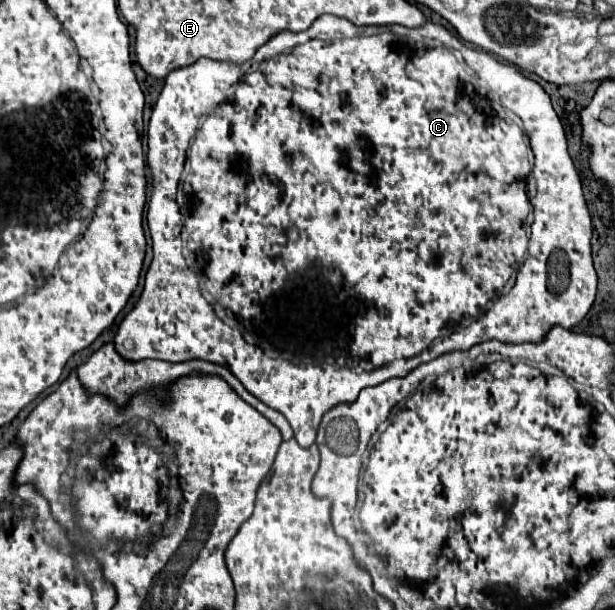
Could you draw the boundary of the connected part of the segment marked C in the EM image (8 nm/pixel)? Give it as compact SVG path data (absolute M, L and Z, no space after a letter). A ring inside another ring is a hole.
M320 16L308 30L304 32L280 32L276 34L274 38L270 38L270 42L266 42L264 46L260 46L256 50L256 54L248 60L248 62L242 62L242 64L232 64L232 62L216 62L216 60L208 60L208 58L200 58L196 64L192 66L186 66L186 68L178 68L174 72L170 72L166 76L166 84L162 88L162 94L154 106L154 112L152 112L152 118L150 118L150 128L148 128L148 170L150 170L150 178L152 178L152 194L150 194L150 202L148 202L148 226L150 226L150 234L152 234L152 248L154 248L154 258L152 258L152 264L146 272L146 282L144 282L144 290L142 290L142 296L138 300L138 304L126 314L126 318L122 320L120 328L118 328L118 334L114 338L114 348L116 352L128 360L128 362L138 362L138 360L148 360L148 358L154 358L154 360L168 360L168 362L186 362L186 360L208 360L208 362L214 362L214 364L220 364L220 366L226 366L242 384L244 388L254 394L258 400L262 400L266 406L278 410L280 414L284 414L284 418L290 422L292 430L294 430L294 438L298 440L298 444L302 448L308 448L314 444L314 438L316 438L316 430L318 430L318 424L322 420L322 416L338 406L338 404L344 404L344 402L354 402L360 394L362 388L368 388L368 386L376 386L376 384L382 384L384 380L390 380L390 378L402 378L406 376L412 368L418 368L422 362L430 362L446 352L456 352L456 350L470 350L472 346L480 344L480 342L486 342L486 340L498 340L498 342L506 342L506 344L524 344L524 342L542 342L548 334L550 328L554 326L562 326L562 328L574 328L590 310L592 302L594 302L594 296L596 296L598 276L594 266L592 266L592 256L590 256L590 236L592 236L592 220L590 220L590 214L588 214L588 208L586 208L586 202L584 202L584 196L582 196L582 184L580 184L580 176L572 164L572 158L566 150L566 136L564 136L564 128L562 128L562 122L560 118L556 116L554 108L552 108L552 102L550 102L550 96L542 90L542 86L526 76L522 76L518 72L516 66L510 66L510 64L502 64L500 60L492 58L492 54L488 52L476 52L474 48L468 48L459 38L454 36L452 31L446 30L444 26L440 24L432 24L432 22L426 22L424 26L420 28L402 28L402 26L356 26L352 24L350 20L346 18L338 18L338 16ZM178 186L182 186L186 198L188 198L188 206L184 210L183 225L188 232L188 238L186 242L180 238L180 208L176 204L176 194L178 194ZM533 218L530 223L526 220ZM200 291L206 291L212 296L212 304L220 306L224 310L224 314L228 314L228 318L232 318L236 324L232 324L234 328L226 326L218 314L214 312L212 304L202 296ZM252 302L268 302L268 310L260 310L260 306L252 306ZM126 338L132 338L134 340L134 350L124 350L122 342ZM354 370L370 370L370 372L362 372L362 374L356 374Z

